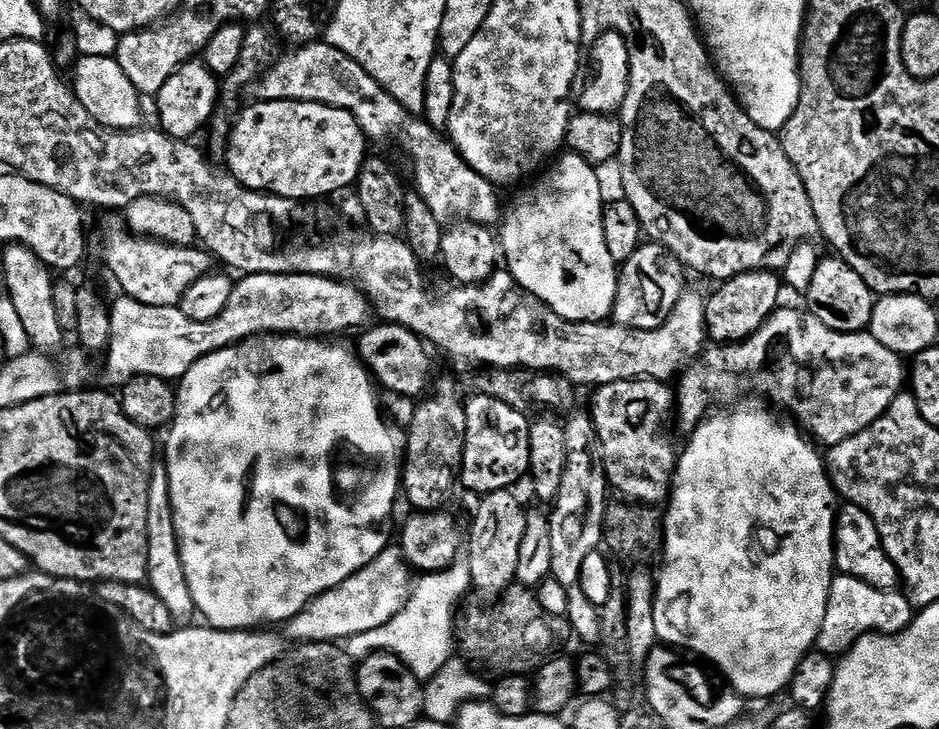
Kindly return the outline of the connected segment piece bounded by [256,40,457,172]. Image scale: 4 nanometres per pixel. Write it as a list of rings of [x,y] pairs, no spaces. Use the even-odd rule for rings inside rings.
[[[316,40],[301,45],[278,60],[279,58],[260,76],[256,84],[256,91],[258,90],[259,94],[257,97],[261,101],[314,101],[315,104],[346,109],[356,120],[360,131],[371,141],[388,137],[390,124],[398,124],[398,130],[408,146],[413,171],[430,172],[442,154],[457,151],[441,131],[424,120],[408,117],[405,109],[397,104],[392,96],[376,95],[378,85],[364,67],[327,41]]]

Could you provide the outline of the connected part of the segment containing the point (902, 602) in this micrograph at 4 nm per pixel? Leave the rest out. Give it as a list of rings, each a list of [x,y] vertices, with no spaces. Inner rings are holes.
[[[840,574],[832,581],[832,593],[828,596],[819,639],[826,640],[830,647],[842,652],[861,635],[902,632],[913,619],[914,609],[903,591],[871,588],[858,578]]]

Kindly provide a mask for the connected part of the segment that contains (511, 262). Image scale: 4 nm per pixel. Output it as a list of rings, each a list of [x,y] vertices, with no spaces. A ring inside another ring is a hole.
[[[565,151],[535,181],[532,196],[517,208],[507,209],[499,225],[506,271],[521,289],[540,300],[536,302],[563,320],[588,321],[596,315],[603,321],[615,298],[618,264],[608,264],[610,252],[604,252],[604,210],[596,172],[578,153]]]

